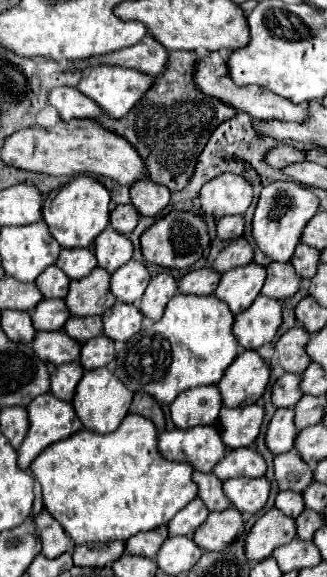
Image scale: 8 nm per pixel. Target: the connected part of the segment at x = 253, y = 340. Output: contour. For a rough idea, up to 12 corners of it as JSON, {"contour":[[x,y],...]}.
{"contour":[[258,296],[234,318],[244,350],[272,342],[282,324],[280,302]]}

